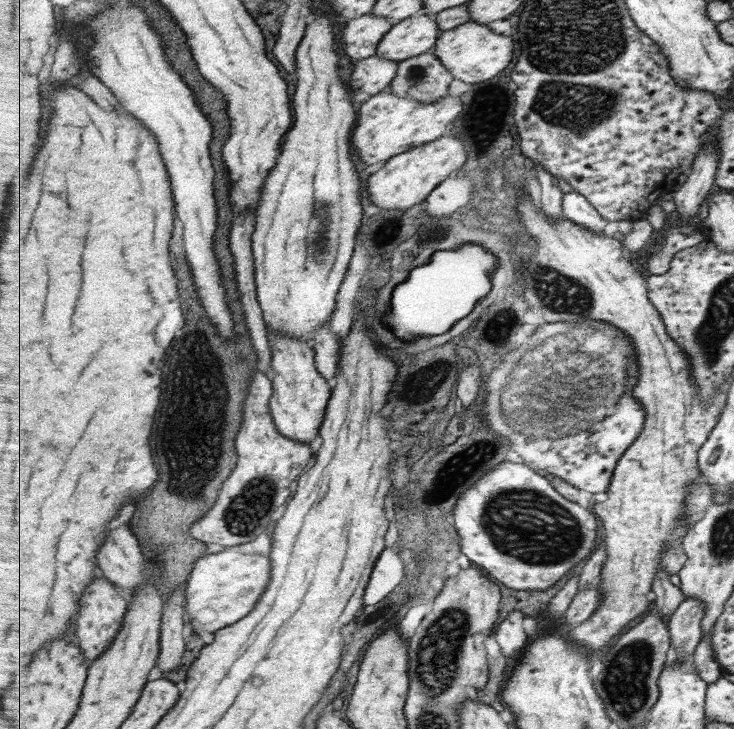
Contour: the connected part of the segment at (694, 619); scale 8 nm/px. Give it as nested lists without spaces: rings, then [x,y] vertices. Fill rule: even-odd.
[[[686,598],[684,604],[673,614],[670,626],[671,649],[669,662],[691,662],[703,632],[701,622],[704,618],[704,603],[698,598]]]

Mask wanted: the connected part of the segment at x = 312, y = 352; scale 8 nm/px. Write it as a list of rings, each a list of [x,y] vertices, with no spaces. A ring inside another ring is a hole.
[[[269,328],[267,337],[273,351],[271,360],[273,394],[269,406],[276,421],[276,428],[291,440],[311,444],[320,435],[325,416],[328,414],[333,387],[317,368],[317,352],[313,342],[303,338],[291,338],[279,332],[275,334]]]

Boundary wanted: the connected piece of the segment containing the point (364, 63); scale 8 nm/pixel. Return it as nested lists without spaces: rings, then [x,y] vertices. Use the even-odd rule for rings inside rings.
[[[377,54],[354,63],[348,83],[354,103],[361,105],[389,87],[399,72],[399,64]]]

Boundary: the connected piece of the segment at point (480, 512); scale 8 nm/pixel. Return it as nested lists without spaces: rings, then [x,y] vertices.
[[[513,461],[501,462],[499,466],[493,468],[489,474],[485,474],[473,488],[469,488],[469,492],[465,492],[461,496],[461,500],[457,502],[457,508],[453,514],[453,526],[459,535],[459,546],[463,546],[463,553],[469,558],[471,562],[477,562],[481,564],[481,567],[486,568],[491,575],[493,575],[498,582],[503,583],[513,590],[541,590],[545,591],[551,586],[555,586],[559,580],[563,580],[567,574],[573,572],[575,566],[579,566],[585,558],[590,558],[595,550],[595,546],[598,546],[597,538],[599,538],[599,520],[595,516],[595,512],[592,507],[581,506],[577,502],[571,502],[567,498],[563,498],[553,486],[551,486],[551,479],[547,474],[539,471],[533,471],[525,462],[515,463]]]

